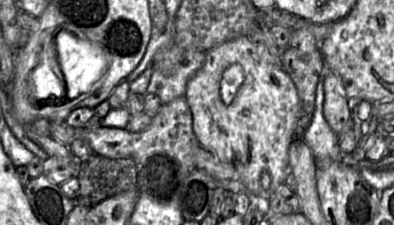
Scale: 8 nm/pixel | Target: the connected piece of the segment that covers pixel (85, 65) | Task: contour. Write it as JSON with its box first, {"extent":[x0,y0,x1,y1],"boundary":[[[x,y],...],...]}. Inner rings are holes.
{"extent":[54,31,108,92],"boundary":[[[60,31],[54,46],[63,83],[70,92],[89,91],[107,68],[108,59],[100,45],[69,31]]]}

